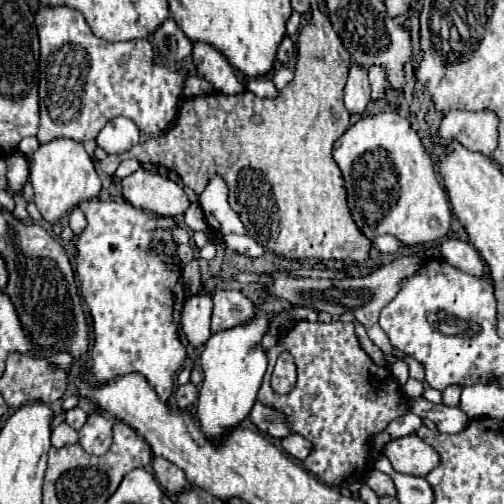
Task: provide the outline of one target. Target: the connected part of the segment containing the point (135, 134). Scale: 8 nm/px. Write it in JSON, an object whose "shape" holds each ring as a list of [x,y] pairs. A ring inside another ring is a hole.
{"shape":[[[129,118],[111,120],[97,136],[97,144],[107,154],[123,154],[139,142],[139,128]]]}

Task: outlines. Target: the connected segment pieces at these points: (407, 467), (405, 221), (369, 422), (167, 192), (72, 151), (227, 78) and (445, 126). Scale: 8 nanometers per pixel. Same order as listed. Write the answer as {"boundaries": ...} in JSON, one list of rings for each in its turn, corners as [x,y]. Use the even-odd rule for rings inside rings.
{"boundaries":[[[[417,434],[389,442],[389,446],[385,446],[385,456],[391,460],[395,472],[413,476],[427,476],[441,462],[437,450]]],[[[379,112],[371,116],[361,116],[355,124],[351,124],[343,136],[337,138],[333,146],[333,158],[343,172],[349,210],[359,226],[359,230],[367,238],[377,238],[383,234],[397,236],[405,246],[431,244],[449,234],[451,226],[451,208],[447,194],[437,182],[437,174],[433,168],[433,160],[427,154],[419,134],[413,130],[411,122],[397,112]]],[[[299,320],[281,336],[267,358],[269,368],[257,400],[285,414],[289,428],[313,444],[311,454],[303,460],[305,470],[329,486],[339,486],[347,478],[365,478],[373,466],[373,436],[383,432],[391,420],[407,414],[411,406],[399,382],[395,388],[391,370],[377,366],[363,352],[353,322],[321,324]],[[283,350],[290,352],[297,364],[297,386],[285,396],[275,394],[269,386],[275,360]]],[[[139,168],[121,180],[123,198],[145,212],[159,216],[177,216],[183,214],[189,206],[189,200],[173,180],[161,178],[155,170]]],[[[59,138],[39,146],[31,158],[31,184],[35,190],[35,204],[47,222],[61,220],[81,202],[97,198],[101,190],[101,180],[83,144],[69,138]]],[[[195,42],[193,44],[193,64],[197,66],[197,72],[207,82],[211,82],[217,92],[237,94],[243,90],[243,86],[235,78],[231,64],[217,48],[203,44],[203,42]]],[[[451,110],[441,120],[439,138],[445,144],[445,148],[449,148],[451,142],[459,142],[471,152],[491,156],[497,148],[497,116],[491,110]]]]}

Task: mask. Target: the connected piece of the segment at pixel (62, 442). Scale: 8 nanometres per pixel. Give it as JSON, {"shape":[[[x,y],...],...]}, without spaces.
{"shape":[[[65,422],[59,424],[59,426],[55,426],[53,432],[51,432],[51,444],[53,444],[55,448],[63,448],[63,446],[77,444],[77,440],[79,440],[77,432],[75,432],[69,424],[65,424]]]}

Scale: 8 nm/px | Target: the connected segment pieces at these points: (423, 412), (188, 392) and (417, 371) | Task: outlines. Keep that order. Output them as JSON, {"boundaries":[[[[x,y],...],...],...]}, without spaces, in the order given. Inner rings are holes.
{"boundaries":[[[[413,398],[411,402],[413,402],[413,412],[435,422],[441,434],[457,434],[469,422],[469,416],[461,408],[433,404],[433,402],[427,402],[425,398]]],[[[187,382],[187,384],[183,384],[183,386],[177,388],[177,392],[175,392],[175,404],[177,404],[181,410],[189,408],[195,400],[197,400],[197,386],[195,386],[195,384]]],[[[405,355],[401,357],[403,361],[405,361],[409,365],[409,376],[411,378],[415,378],[422,382],[424,388],[430,387],[424,380],[425,372],[423,366],[415,360],[412,356]]]]}

